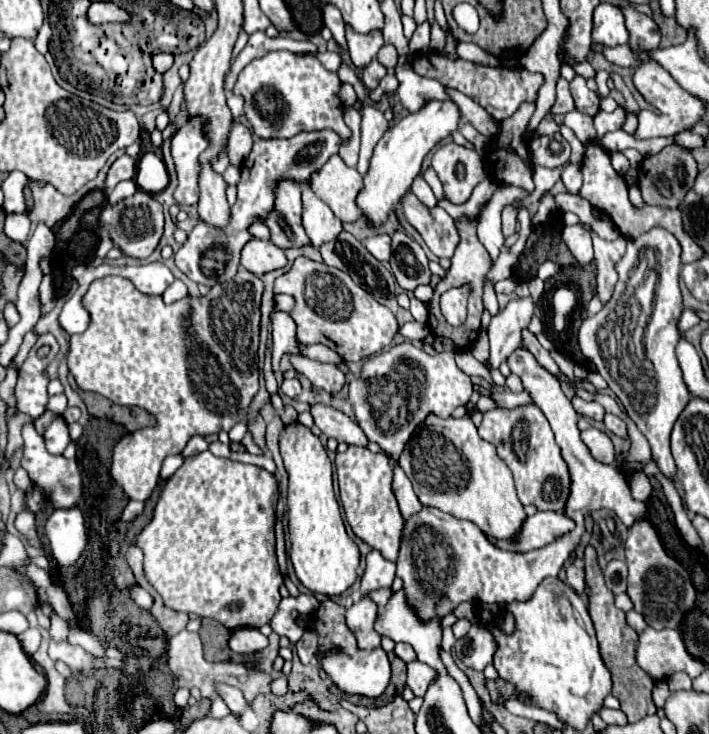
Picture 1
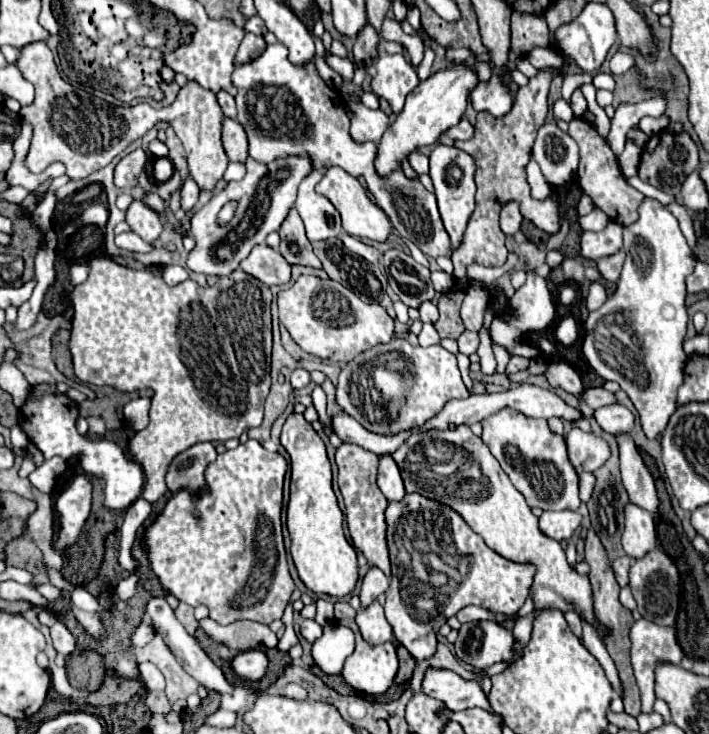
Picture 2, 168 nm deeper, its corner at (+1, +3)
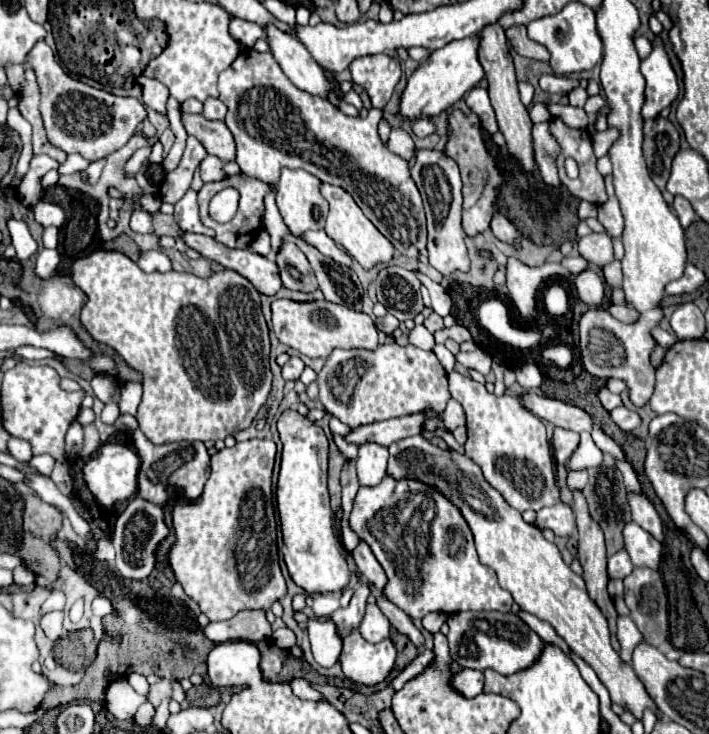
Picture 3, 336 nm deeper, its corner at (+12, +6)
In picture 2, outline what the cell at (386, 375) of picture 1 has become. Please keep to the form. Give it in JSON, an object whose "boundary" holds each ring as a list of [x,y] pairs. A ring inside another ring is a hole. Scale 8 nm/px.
{"boundary":[[[393,337],[385,345],[359,353],[341,369],[335,401],[365,429],[391,435],[425,423],[435,411],[441,411],[447,401],[467,397],[469,391],[463,385],[453,353],[445,351],[441,345],[415,347],[407,339]]]}

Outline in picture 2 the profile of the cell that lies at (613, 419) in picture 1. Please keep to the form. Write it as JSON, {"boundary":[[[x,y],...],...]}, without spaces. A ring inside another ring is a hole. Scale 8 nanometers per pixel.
{"boundary":[[[619,435],[619,455],[621,455],[621,477],[623,487],[629,493],[631,503],[639,505],[641,509],[657,515],[659,513],[659,499],[655,491],[655,481],[647,467],[643,465],[643,459],[637,453],[637,447],[629,435]]]}

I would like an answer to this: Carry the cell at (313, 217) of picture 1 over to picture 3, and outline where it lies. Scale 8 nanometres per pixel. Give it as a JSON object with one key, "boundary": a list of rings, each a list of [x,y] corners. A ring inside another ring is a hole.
{"boundary":[[[284,168],[278,180],[278,210],[294,236],[320,230],[326,224],[328,202],[320,194],[320,180],[306,170]]]}

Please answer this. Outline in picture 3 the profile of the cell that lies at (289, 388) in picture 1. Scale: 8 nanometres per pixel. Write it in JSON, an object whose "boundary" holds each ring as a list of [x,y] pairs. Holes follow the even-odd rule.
{"boundary":[[[292,356],[284,366],[282,366],[282,378],[284,380],[298,380],[304,370],[304,362],[298,356]]]}

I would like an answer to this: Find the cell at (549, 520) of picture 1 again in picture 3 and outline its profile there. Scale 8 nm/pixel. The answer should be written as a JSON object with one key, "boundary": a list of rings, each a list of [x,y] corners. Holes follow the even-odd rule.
{"boundary":[[[558,502],[558,504],[554,504],[554,506],[548,506],[548,508],[538,510],[536,526],[538,526],[540,530],[550,528],[556,536],[570,536],[570,534],[574,534],[574,530],[576,530],[574,512],[572,512],[572,508],[570,508],[568,504]]]}

